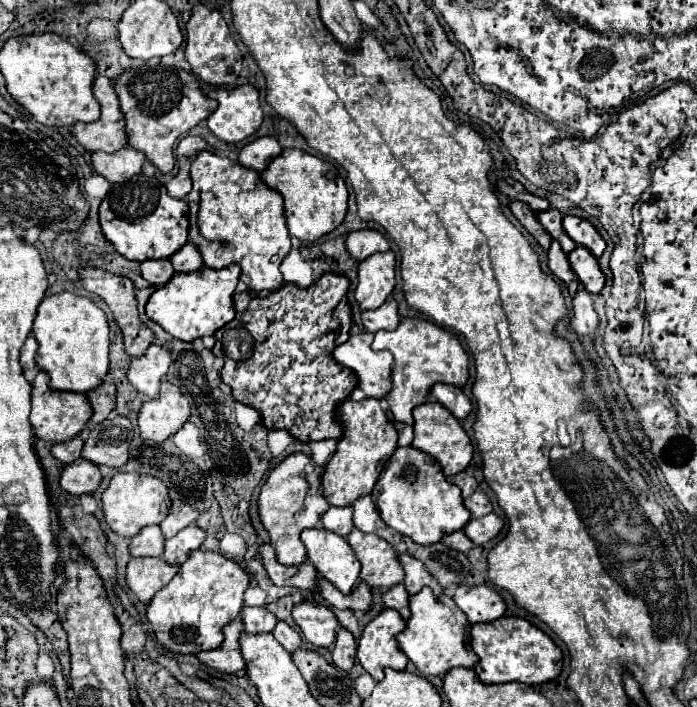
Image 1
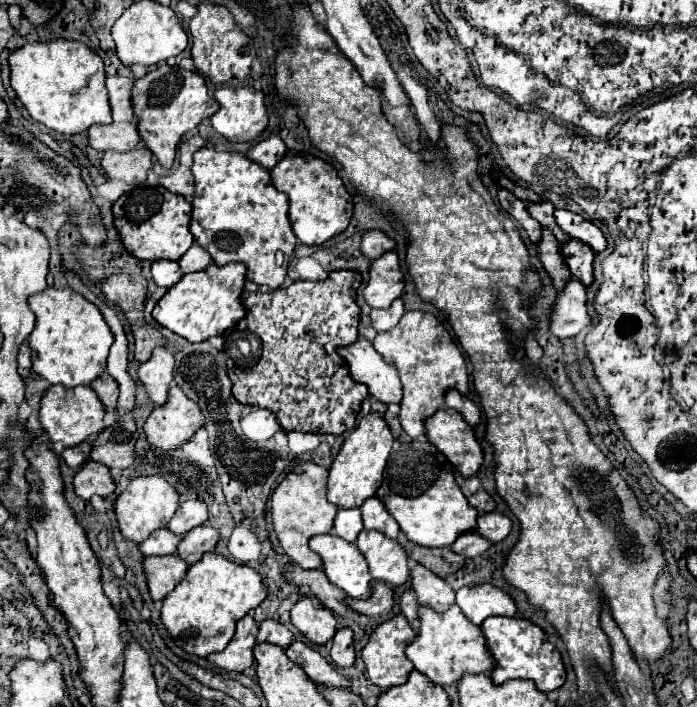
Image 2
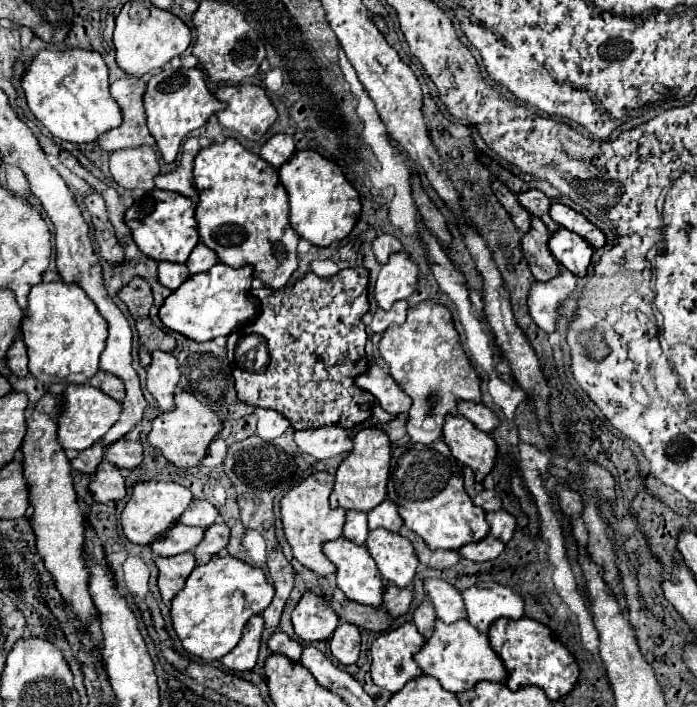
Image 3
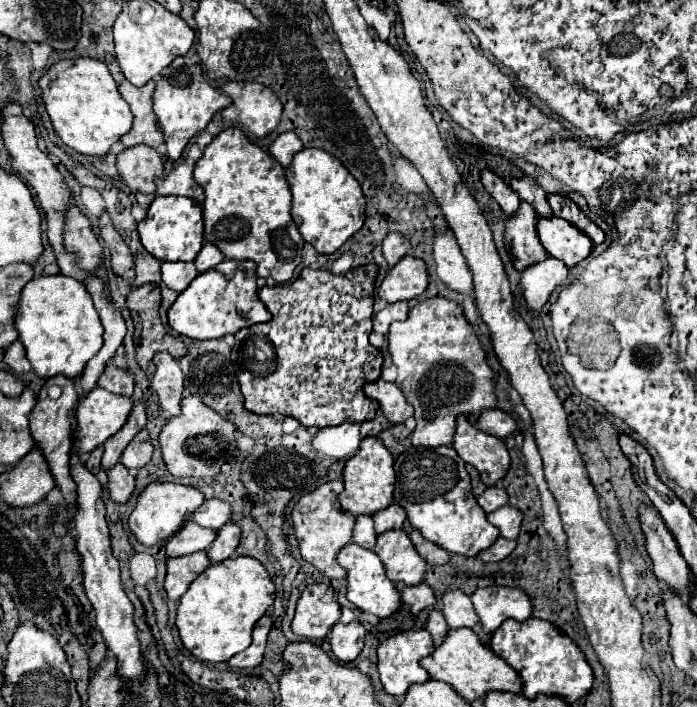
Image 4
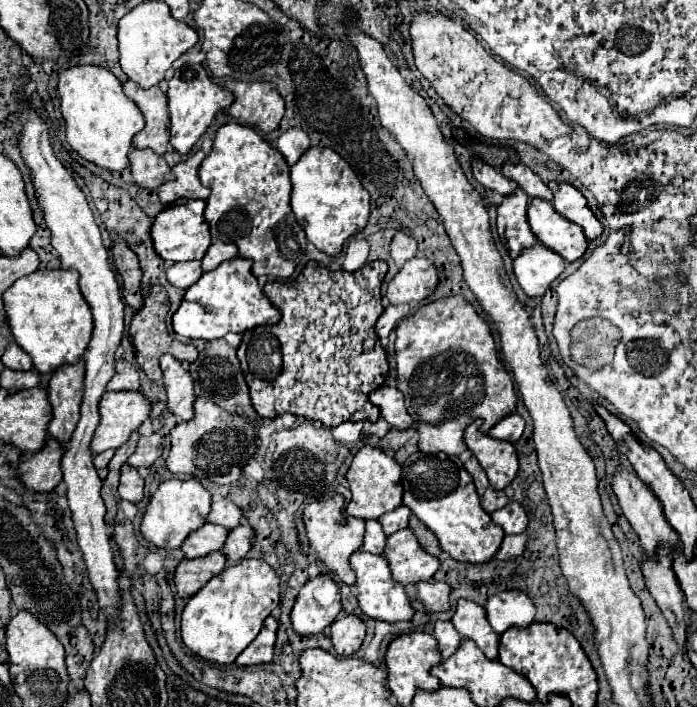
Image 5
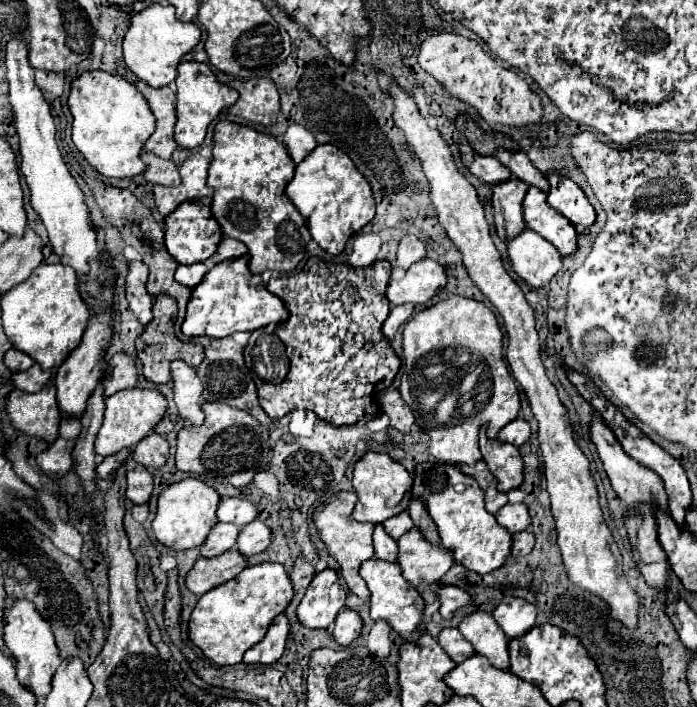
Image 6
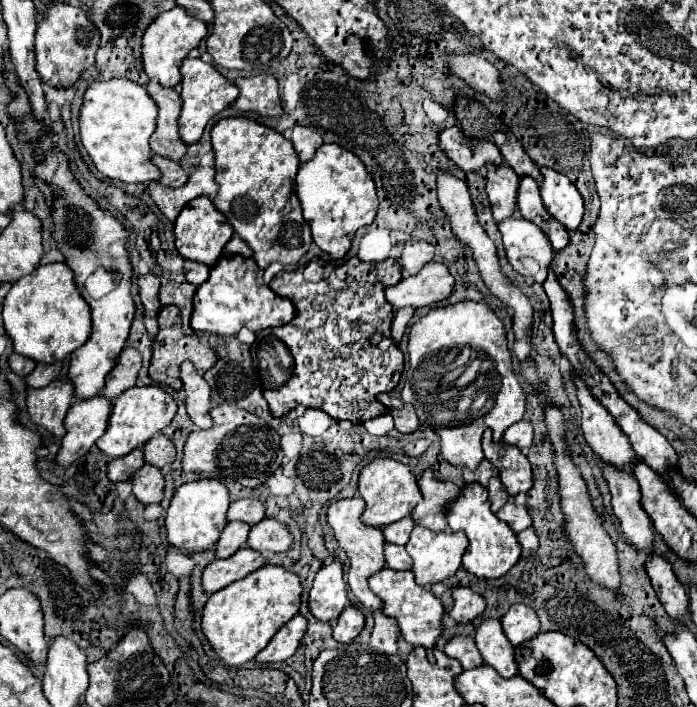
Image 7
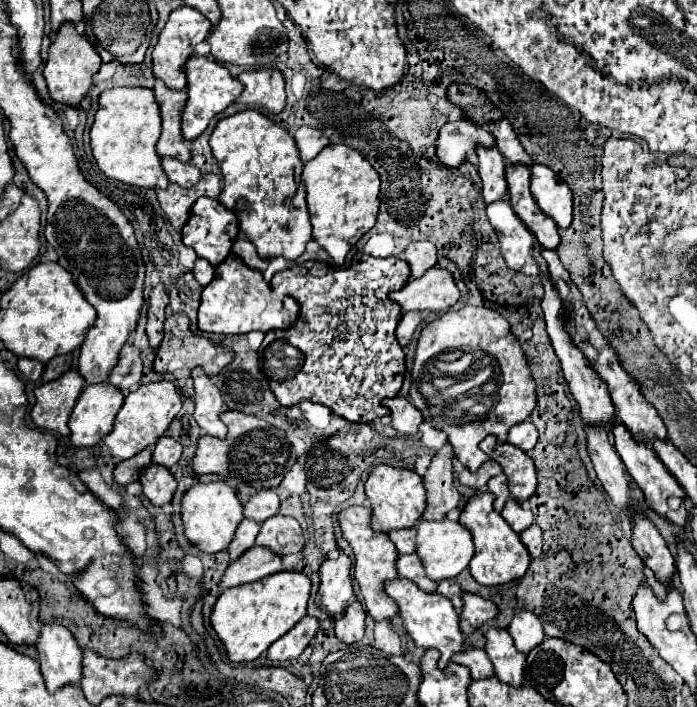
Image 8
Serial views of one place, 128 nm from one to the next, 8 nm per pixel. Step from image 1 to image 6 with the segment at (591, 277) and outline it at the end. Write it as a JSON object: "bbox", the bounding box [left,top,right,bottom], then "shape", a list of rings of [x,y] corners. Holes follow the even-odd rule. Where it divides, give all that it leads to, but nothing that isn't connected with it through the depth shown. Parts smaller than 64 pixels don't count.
{"bbox":[522,186,576,256],"shape":[[[530,186],[522,206],[526,226],[552,242],[562,256],[568,256],[576,250],[576,230],[564,216],[548,206],[546,194],[540,188]]]}

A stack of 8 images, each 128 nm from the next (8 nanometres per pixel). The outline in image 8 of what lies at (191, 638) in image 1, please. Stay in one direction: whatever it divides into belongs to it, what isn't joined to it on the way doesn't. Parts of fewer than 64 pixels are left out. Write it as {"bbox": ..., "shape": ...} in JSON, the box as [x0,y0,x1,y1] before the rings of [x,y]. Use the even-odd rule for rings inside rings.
{"bbox":[212,572,312,662],"shape":[[[278,572],[264,580],[224,590],[212,610],[212,626],[226,646],[232,662],[248,662],[262,656],[272,642],[284,636],[306,616],[312,582],[300,572]]]}

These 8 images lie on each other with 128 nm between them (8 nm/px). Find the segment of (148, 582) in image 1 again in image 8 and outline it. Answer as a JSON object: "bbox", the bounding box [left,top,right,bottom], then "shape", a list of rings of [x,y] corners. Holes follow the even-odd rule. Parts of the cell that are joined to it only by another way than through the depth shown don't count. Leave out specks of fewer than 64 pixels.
{"bbox":[220,546,286,590],"shape":[[[254,546],[248,552],[244,552],[244,556],[240,556],[240,560],[236,560],[228,566],[226,574],[222,576],[220,588],[226,590],[232,586],[256,582],[256,580],[262,580],[266,576],[278,574],[282,570],[286,570],[286,568],[284,568],[282,558],[278,554],[274,554],[268,548]]]}

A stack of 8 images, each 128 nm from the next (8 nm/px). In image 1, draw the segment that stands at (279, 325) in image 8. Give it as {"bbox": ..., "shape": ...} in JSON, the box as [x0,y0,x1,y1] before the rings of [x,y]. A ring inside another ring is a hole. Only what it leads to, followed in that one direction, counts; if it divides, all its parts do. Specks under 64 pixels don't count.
{"bbox":[142,260,240,342],"shape":[[[146,260],[142,264],[142,276],[150,284],[160,286],[150,296],[150,300],[146,304],[146,314],[154,322],[158,322],[168,334],[172,334],[178,340],[192,342],[206,334],[214,334],[218,328],[222,328],[224,324],[228,324],[234,318],[232,294],[236,290],[238,278],[240,278],[238,264],[226,266],[224,270],[202,268],[202,272],[192,272],[192,274],[174,274],[174,276],[172,274],[174,274],[174,268],[172,268],[170,260]]]}

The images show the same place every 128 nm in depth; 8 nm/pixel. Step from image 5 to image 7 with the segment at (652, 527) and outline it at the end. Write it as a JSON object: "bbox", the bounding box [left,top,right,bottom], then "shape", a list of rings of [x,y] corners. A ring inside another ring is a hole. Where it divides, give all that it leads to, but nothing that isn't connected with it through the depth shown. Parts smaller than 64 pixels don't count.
{"bbox":[570,370,638,468],"shape":[[[570,370],[576,382],[576,392],[578,392],[578,402],[582,408],[582,432],[588,442],[588,446],[608,464],[614,464],[616,468],[624,466],[634,466],[638,460],[628,438],[624,432],[620,432],[620,426],[612,420],[612,414],[588,392],[586,384],[576,376],[576,372]]]}

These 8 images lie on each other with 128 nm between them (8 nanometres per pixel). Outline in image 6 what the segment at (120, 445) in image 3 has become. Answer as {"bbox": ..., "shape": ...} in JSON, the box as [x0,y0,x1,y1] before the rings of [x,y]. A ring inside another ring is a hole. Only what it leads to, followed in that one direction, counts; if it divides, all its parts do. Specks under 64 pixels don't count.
{"bbox":[132,432,170,470],"shape":[[[152,432],[136,446],[132,460],[150,468],[150,470],[156,470],[156,468],[162,468],[166,464],[168,456],[170,456],[168,442],[160,434]]]}

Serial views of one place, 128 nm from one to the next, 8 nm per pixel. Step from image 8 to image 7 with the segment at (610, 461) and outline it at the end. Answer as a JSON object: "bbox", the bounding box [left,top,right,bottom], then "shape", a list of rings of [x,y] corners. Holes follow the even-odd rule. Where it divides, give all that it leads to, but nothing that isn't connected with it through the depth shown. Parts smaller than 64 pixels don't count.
{"bbox":[598,460,654,552],"shape":[[[598,460],[602,466],[604,480],[608,482],[610,494],[612,494],[612,510],[616,518],[620,520],[620,526],[626,534],[626,538],[642,552],[652,552],[654,546],[654,534],[650,530],[650,516],[644,512],[640,504],[640,486],[638,480],[632,476],[630,470],[616,468],[612,464],[606,464]]]}

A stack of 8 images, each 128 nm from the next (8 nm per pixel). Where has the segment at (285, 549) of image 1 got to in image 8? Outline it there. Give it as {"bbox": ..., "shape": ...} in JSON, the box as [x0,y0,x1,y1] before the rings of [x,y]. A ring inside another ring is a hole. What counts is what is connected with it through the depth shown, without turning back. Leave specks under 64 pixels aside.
{"bbox":[338,506,398,622],"shape":[[[350,506],[350,508],[346,508],[346,510],[342,510],[338,514],[338,520],[340,520],[340,526],[342,526],[344,538],[350,542],[350,546],[354,550],[354,576],[356,576],[356,582],[360,584],[366,610],[368,610],[368,614],[376,622],[380,622],[380,620],[390,620],[390,618],[398,616],[396,602],[384,592],[384,582],[398,578],[398,572],[396,572],[396,556],[398,556],[398,550],[390,542],[388,534],[374,532],[372,530],[370,516],[372,516],[372,510],[370,508]]]}

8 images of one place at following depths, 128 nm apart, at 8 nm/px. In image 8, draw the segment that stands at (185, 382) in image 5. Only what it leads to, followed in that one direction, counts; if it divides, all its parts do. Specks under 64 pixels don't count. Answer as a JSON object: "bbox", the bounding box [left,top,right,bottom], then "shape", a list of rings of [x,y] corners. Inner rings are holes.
{"bbox":[192,368,226,438],"shape":[[[194,368],[192,378],[194,378],[194,388],[196,388],[196,394],[192,396],[192,400],[196,404],[194,420],[200,424],[204,434],[224,438],[226,436],[226,426],[220,420],[220,414],[224,410],[222,408],[224,400],[222,400],[220,390],[212,382],[212,378],[206,376],[206,372],[202,368]]]}

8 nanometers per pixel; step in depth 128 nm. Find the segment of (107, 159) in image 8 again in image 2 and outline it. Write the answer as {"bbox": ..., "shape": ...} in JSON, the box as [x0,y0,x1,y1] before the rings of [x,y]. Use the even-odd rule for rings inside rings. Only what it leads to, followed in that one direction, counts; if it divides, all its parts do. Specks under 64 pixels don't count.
{"bbox":[8,40,112,136],"shape":[[[52,40],[30,42],[14,50],[8,58],[10,80],[20,102],[30,116],[54,132],[74,136],[94,124],[110,124],[112,112],[106,92],[106,72],[102,58],[82,42]]]}

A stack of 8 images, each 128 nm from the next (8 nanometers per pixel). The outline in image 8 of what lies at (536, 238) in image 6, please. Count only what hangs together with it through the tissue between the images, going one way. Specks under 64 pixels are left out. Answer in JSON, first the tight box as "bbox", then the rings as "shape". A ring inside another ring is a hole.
{"bbox":[486,198,540,274],"shape":[[[508,198],[498,200],[496,204],[486,204],[486,216],[498,232],[506,264],[522,274],[540,274],[532,250],[536,238],[514,214],[514,210],[508,204]]]}

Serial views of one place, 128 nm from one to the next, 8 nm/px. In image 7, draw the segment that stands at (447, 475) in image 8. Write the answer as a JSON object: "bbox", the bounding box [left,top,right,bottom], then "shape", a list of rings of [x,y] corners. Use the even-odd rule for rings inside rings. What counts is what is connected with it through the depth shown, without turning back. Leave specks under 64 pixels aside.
{"bbox":[412,466,460,532],"shape":[[[432,466],[418,478],[418,486],[422,492],[422,502],[412,512],[414,522],[434,532],[444,532],[448,528],[446,508],[450,506],[450,502],[456,500],[456,496],[460,494],[460,488],[452,482],[438,480],[434,476]]]}

